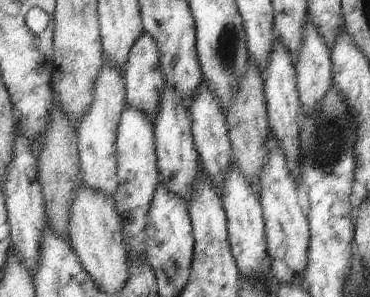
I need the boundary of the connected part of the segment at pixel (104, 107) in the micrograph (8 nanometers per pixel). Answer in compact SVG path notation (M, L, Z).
M104 61L104 69L96 83L96 98L92 109L77 125L78 147L80 148L81 180L95 191L105 192L114 199L120 186L118 171L117 132L120 119L126 108L126 82L123 73Z

